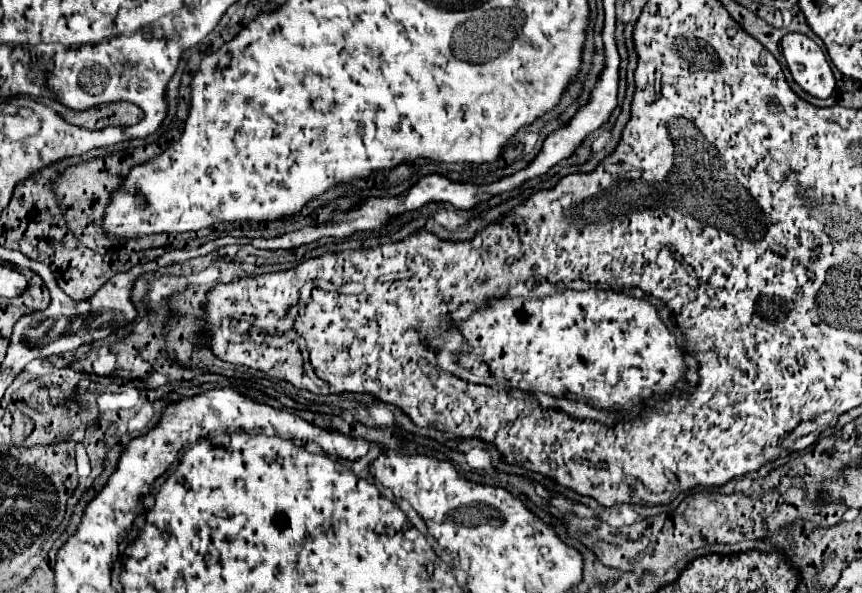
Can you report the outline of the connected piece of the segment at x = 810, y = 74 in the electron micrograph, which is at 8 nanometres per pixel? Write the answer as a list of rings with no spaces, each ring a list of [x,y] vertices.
[[[787,33],[780,45],[793,79],[809,95],[827,99],[835,89],[835,77],[821,47],[803,33]]]

